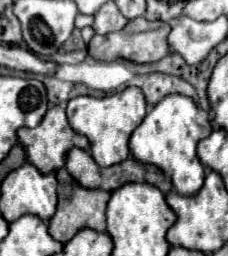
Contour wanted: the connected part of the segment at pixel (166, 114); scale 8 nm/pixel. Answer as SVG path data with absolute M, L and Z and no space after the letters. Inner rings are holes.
M170 94L160 100L130 136L130 152L142 164L154 164L172 178L172 186L182 196L192 196L204 184L204 166L196 156L196 144L210 136L208 112L200 110L192 98Z

